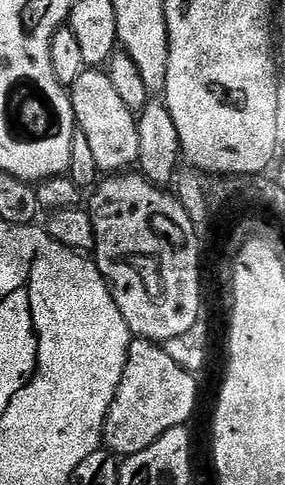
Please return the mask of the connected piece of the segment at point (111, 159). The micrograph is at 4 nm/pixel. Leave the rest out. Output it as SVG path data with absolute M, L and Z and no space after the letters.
M85 68L74 80L70 87L72 107L76 117L76 129L86 136L90 144L91 154L99 173L111 176L121 172L128 172L138 163L138 128L137 115L126 108L110 76L100 68Z

